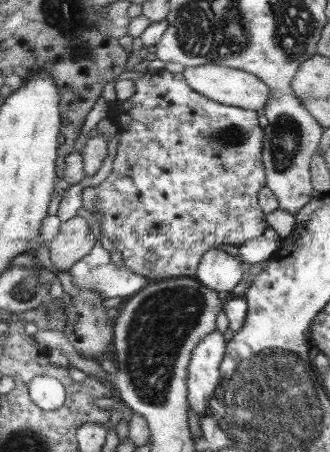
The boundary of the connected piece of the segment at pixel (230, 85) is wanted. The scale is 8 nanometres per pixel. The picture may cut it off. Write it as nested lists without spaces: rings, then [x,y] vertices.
[[[208,64],[185,67],[181,74],[187,81],[187,85],[196,93],[203,94],[204,97],[219,102],[220,105],[239,106],[240,109],[258,111],[258,109],[266,107],[270,96],[270,89],[264,85],[263,81],[240,69]]]

